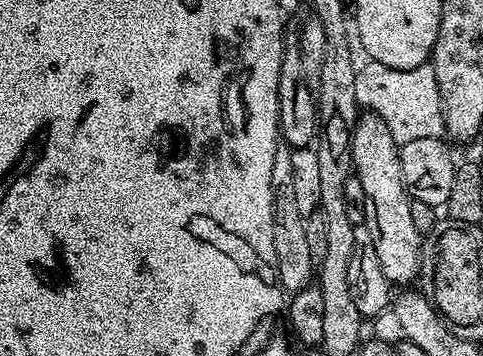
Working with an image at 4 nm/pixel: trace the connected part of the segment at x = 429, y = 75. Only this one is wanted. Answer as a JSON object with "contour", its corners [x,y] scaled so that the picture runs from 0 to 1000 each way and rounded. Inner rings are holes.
{"contour":[[[758,171],[737,205],[737,284],[743,303],[787,329],[787,340],[803,351],[803,374],[812,374],[826,407],[870,396],[870,385],[915,390],[923,379],[911,250],[888,174],[870,180],[861,194],[812,194],[803,183]]]}

